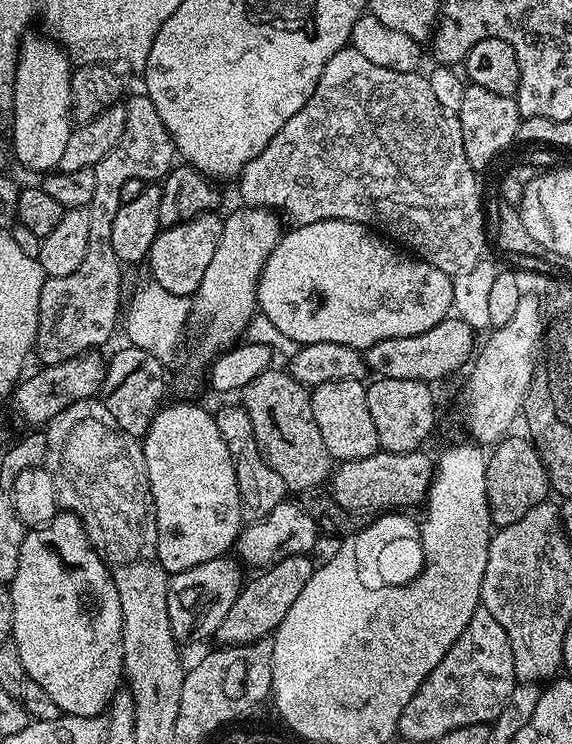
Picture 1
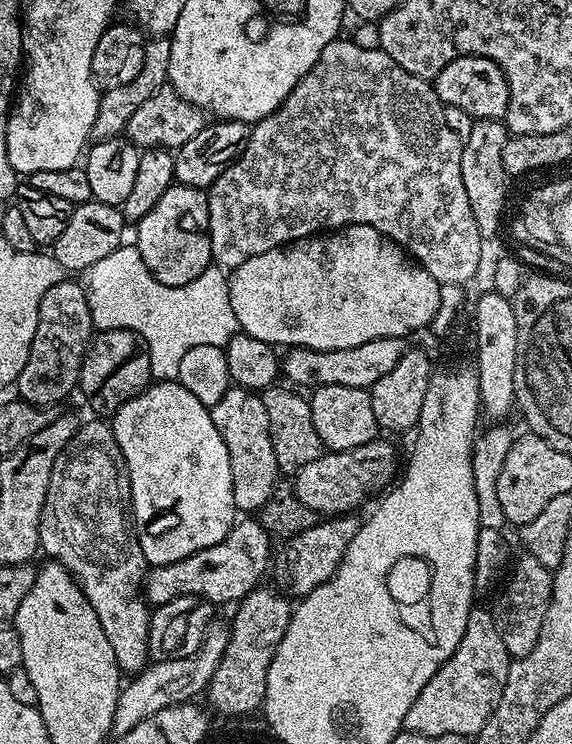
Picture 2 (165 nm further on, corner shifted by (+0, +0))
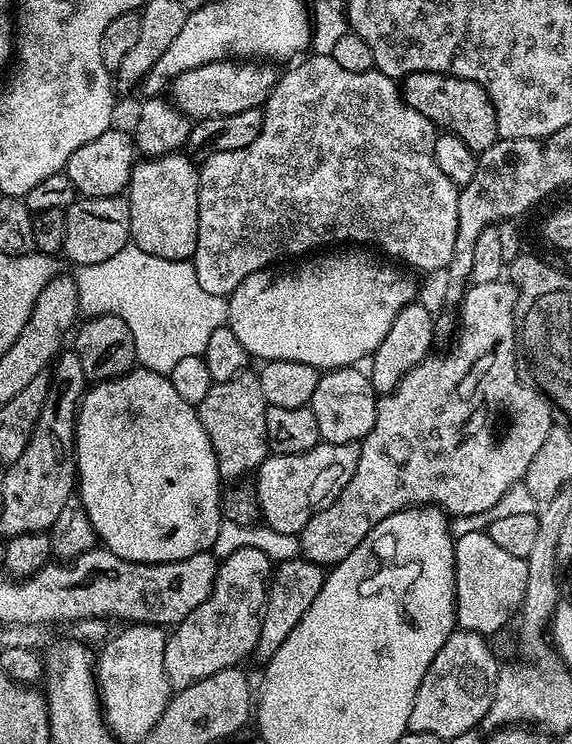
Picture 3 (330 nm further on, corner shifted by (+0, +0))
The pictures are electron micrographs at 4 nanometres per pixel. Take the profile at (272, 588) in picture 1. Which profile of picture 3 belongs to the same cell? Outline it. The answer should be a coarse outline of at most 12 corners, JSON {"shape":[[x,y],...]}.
{"shape":[[507,279],[377,399],[346,490],[298,533],[334,566],[404,508],[490,510],[554,408]]}

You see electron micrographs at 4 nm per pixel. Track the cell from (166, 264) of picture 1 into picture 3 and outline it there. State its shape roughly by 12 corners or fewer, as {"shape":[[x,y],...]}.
{"shape":[[183,151],[141,159],[126,189],[131,243],[191,261],[200,170]]}

